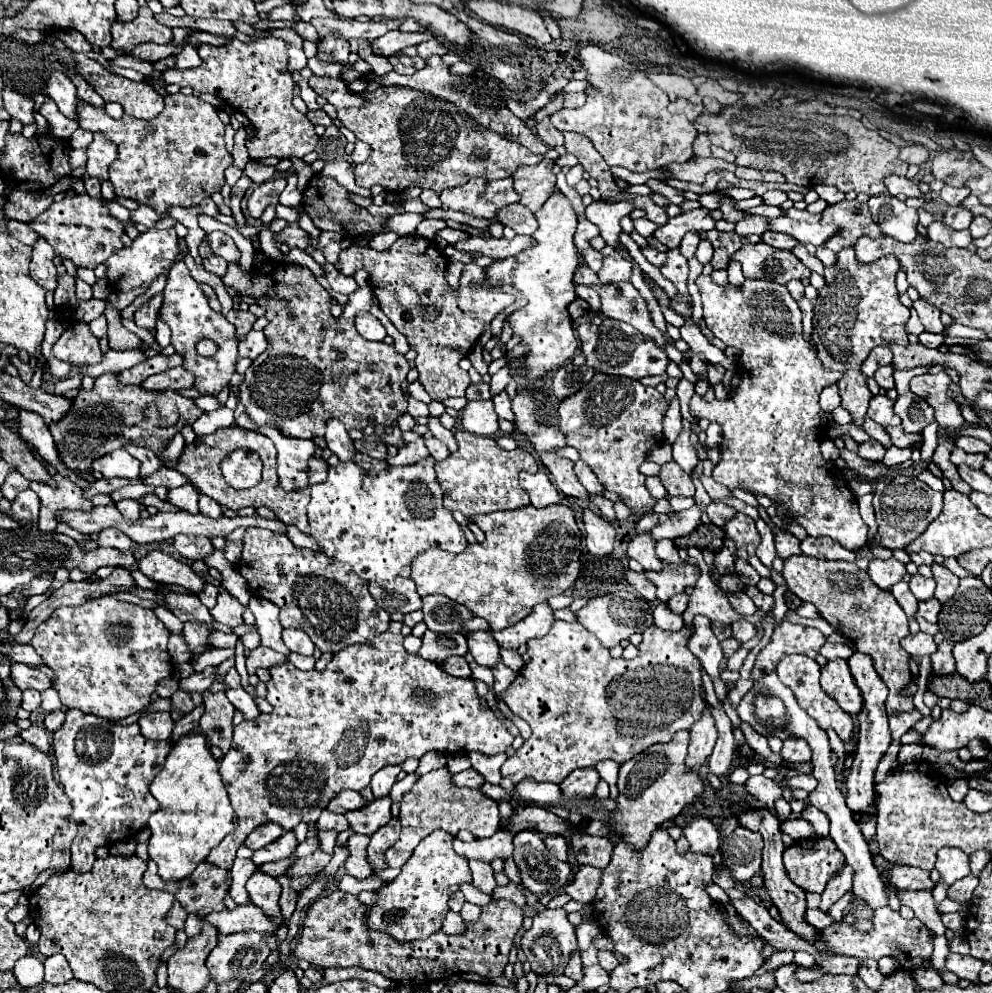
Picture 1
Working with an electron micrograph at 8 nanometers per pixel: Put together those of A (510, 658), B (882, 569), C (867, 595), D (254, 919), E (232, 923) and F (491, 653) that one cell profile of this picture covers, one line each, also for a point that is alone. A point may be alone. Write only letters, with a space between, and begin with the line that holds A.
A
B
C
D E
F

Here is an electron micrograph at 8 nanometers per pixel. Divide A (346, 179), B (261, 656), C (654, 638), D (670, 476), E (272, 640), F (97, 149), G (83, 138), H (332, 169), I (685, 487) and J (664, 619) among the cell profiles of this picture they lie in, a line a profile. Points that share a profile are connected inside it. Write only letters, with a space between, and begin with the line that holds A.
A H
B
C
D I
E
F
G
J

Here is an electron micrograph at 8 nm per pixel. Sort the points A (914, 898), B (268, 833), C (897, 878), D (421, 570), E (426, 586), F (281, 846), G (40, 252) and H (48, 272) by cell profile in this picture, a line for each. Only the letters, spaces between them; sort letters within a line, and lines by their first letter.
A
B
C
D E
F
G H

